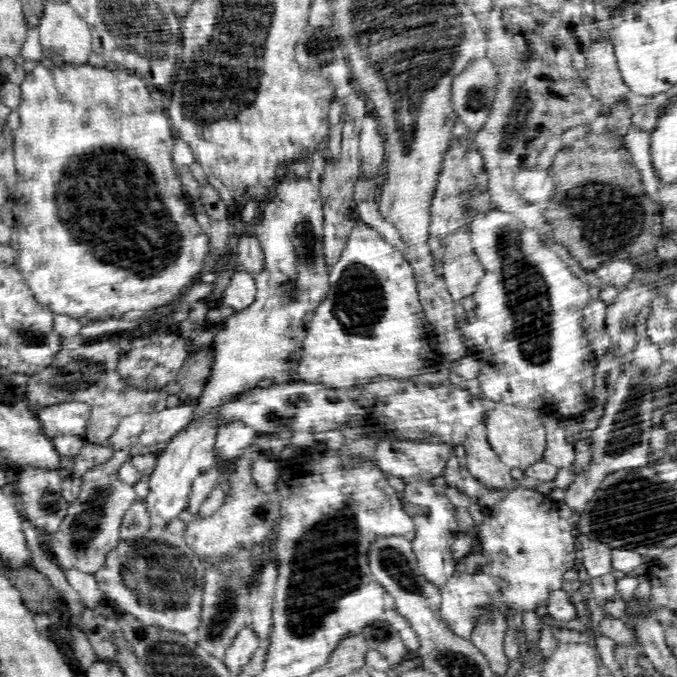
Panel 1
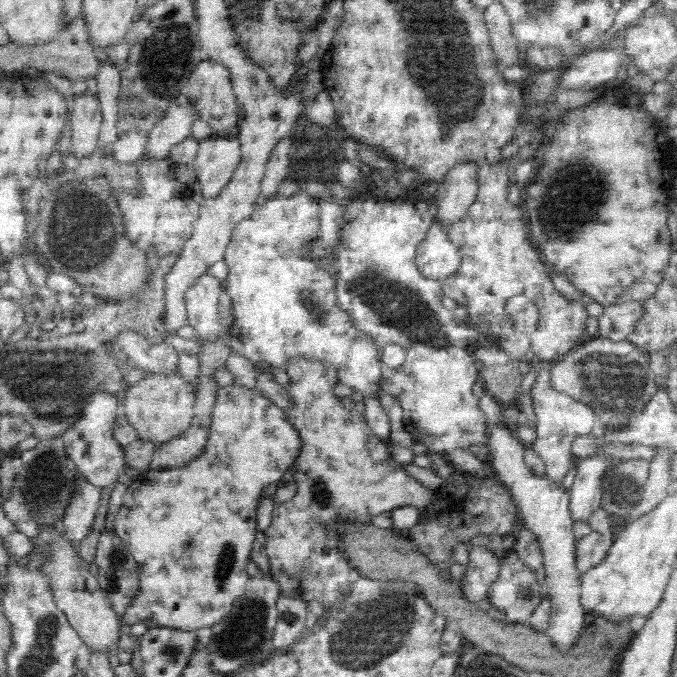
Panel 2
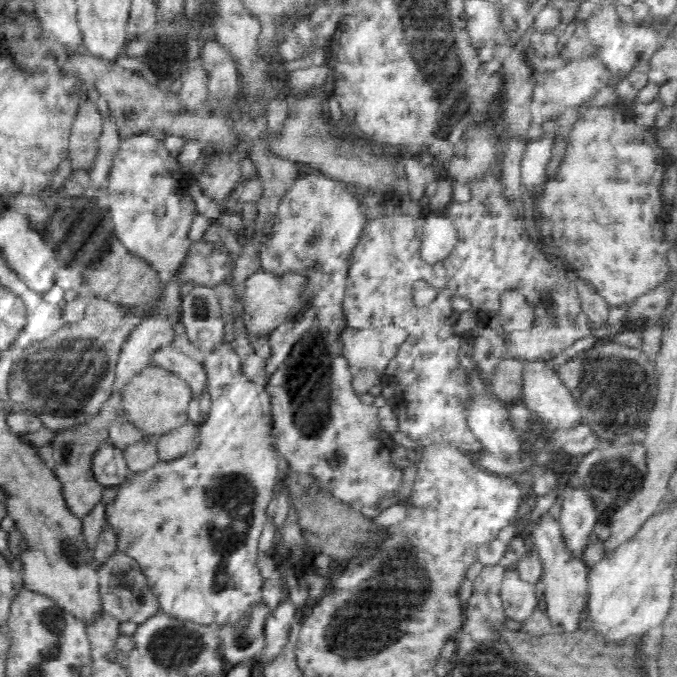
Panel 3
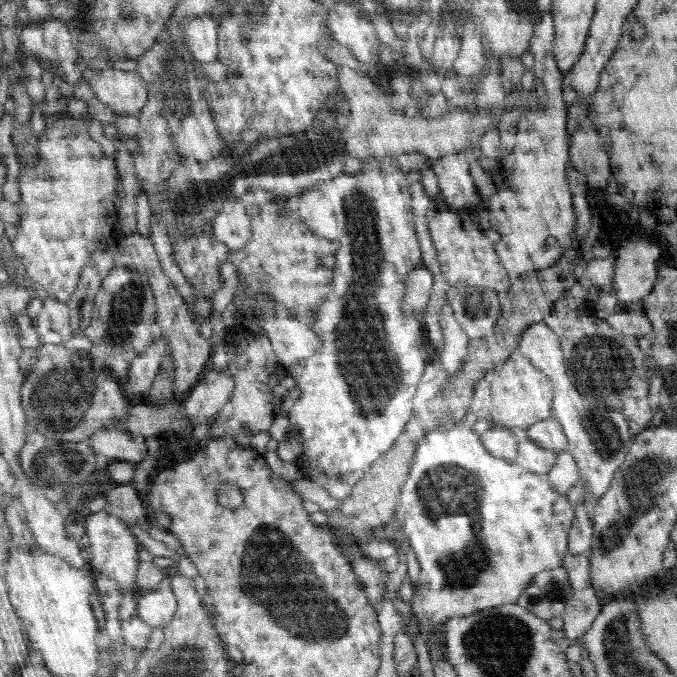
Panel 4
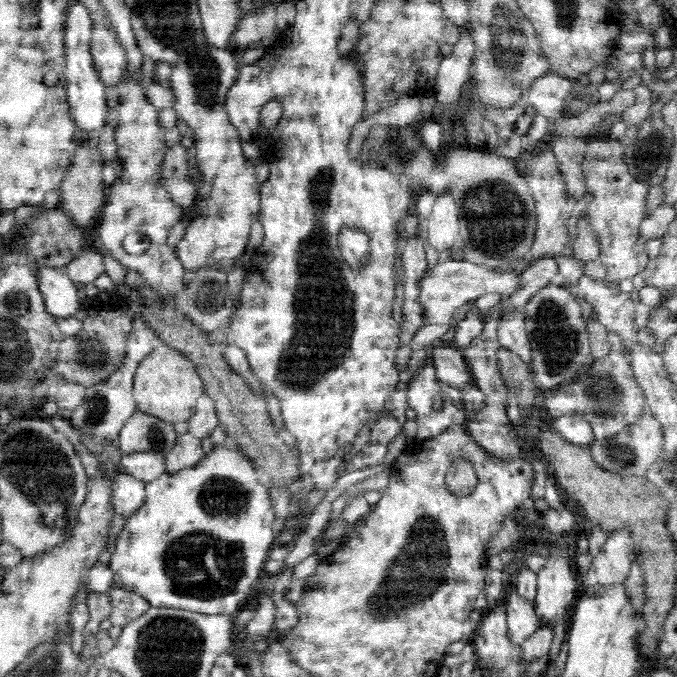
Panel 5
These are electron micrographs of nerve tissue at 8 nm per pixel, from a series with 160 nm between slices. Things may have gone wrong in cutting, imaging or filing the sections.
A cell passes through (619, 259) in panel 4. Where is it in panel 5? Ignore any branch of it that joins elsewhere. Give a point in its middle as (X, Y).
(57, 288)

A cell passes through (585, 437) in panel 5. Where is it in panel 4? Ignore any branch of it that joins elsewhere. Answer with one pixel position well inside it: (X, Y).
(110, 444)

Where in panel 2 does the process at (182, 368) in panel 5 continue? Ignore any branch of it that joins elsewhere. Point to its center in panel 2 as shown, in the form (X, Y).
(158, 407)

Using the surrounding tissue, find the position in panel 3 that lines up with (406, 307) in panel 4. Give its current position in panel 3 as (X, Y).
(270, 307)

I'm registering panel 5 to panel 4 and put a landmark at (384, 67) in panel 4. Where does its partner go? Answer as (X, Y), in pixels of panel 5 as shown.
(301, 56)

